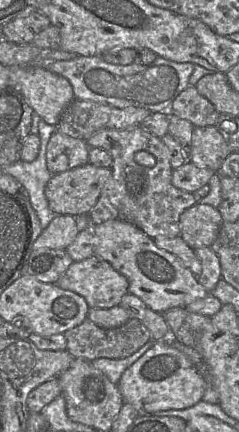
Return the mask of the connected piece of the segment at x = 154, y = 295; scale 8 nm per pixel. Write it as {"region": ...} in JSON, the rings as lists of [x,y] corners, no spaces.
{"region":[[[112,219],[92,226],[94,234],[94,255],[107,261],[116,271],[124,275],[129,283],[128,293],[139,297],[150,309],[157,313],[165,313],[176,307],[186,307],[192,302],[209,295],[198,282],[197,277],[185,267],[175,255],[156,246],[154,240],[133,224]]]}

